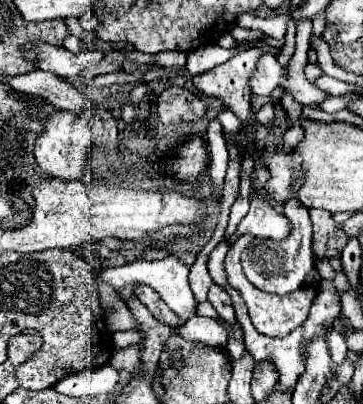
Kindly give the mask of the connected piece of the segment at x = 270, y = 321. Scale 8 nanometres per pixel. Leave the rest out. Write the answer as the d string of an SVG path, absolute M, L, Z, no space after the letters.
M244 234L244 236L240 236L240 238L234 242L234 246L228 250L226 260L224 260L224 264L226 264L226 274L228 274L228 284L230 284L234 290L238 290L240 296L244 298L254 328L256 328L260 334L266 334L266 336L272 336L272 338L280 338L280 336L290 334L294 328L298 328L298 326L308 318L310 306L312 306L312 302L316 300L316 296L318 296L320 290L318 290L318 286L312 286L310 282L306 282L306 284L300 286L298 290L280 296L280 294L268 294L268 292L264 292L264 290L252 286L252 282L244 276L244 270L242 270L242 266L240 266L240 254L242 254L254 240L256 240L256 238L254 238L252 234Z

